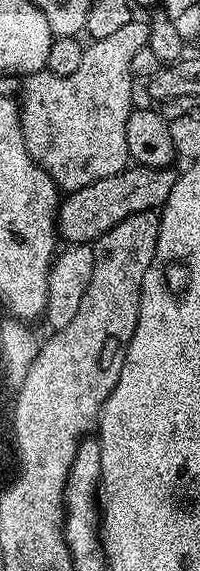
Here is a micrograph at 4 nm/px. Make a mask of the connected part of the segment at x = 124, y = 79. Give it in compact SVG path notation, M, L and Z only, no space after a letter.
M133 19L108 38L88 42L83 50L81 64L67 76L55 76L46 69L32 73L22 80L19 94L19 125L30 157L54 179L64 192L80 190L98 179L119 174L128 166L126 124L134 108L132 71L137 51L146 48L151 24L148 20Z

